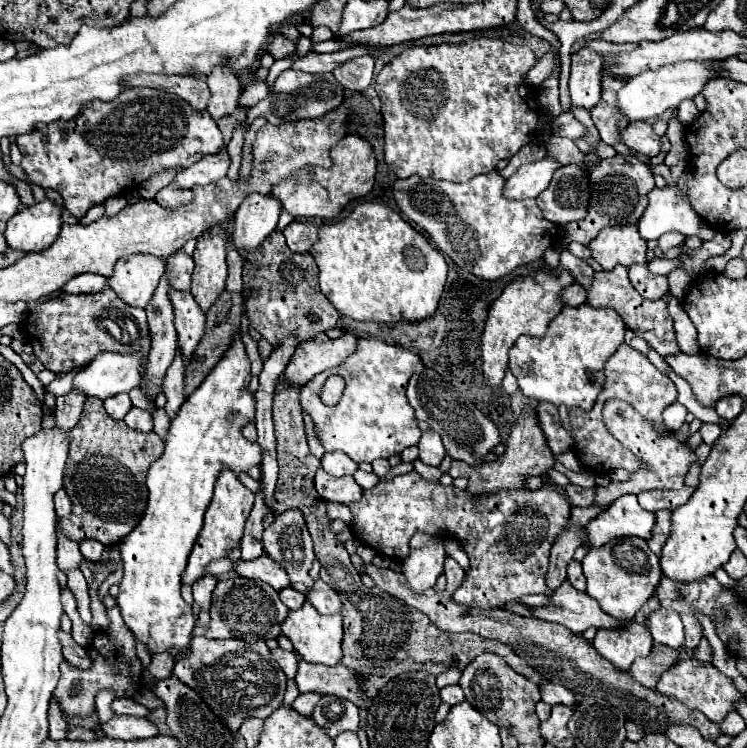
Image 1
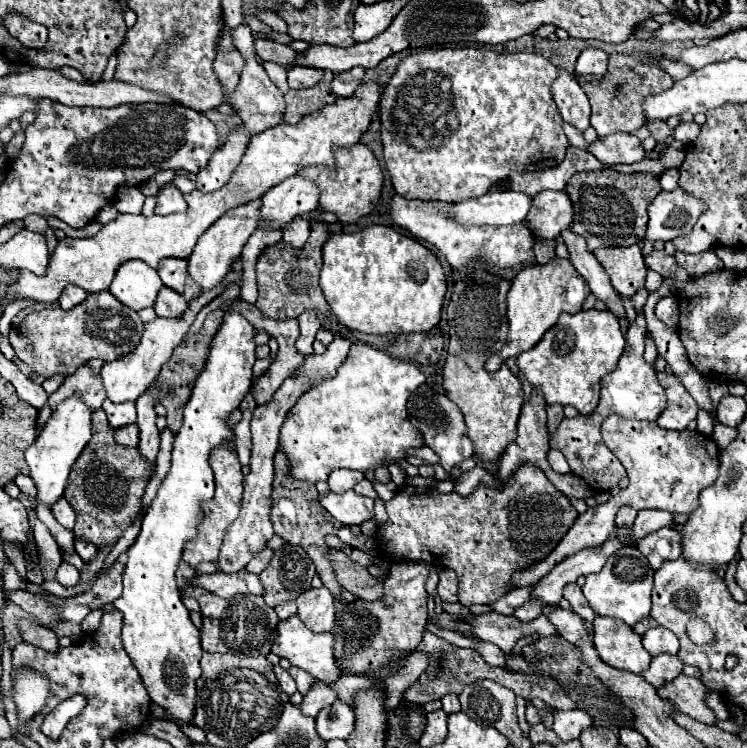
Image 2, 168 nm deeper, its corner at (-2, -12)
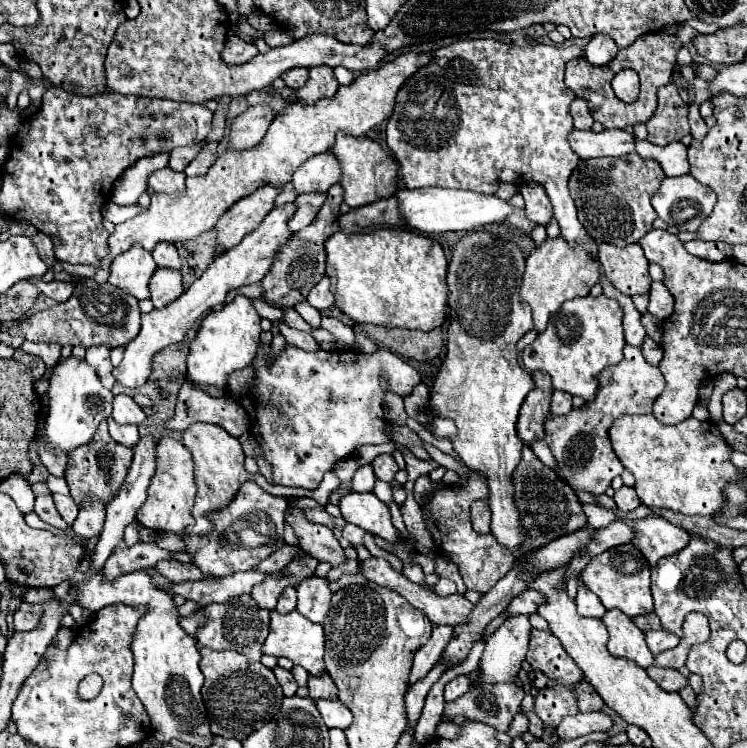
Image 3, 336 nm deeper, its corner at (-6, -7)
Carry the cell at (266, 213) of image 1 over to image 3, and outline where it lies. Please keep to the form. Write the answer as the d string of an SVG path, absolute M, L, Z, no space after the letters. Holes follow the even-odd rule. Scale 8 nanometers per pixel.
M330 151L320 153L312 159L308 159L304 165L298 167L298 171L292 175L292 185L298 195L302 193L326 193L332 185L336 185L340 179L340 165L330 155Z

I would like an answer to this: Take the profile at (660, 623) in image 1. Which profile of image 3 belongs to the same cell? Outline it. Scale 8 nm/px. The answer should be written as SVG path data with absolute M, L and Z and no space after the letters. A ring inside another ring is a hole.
M648 631L646 633L646 643L650 647L650 651L656 655L660 651L666 651L666 649L672 649L680 643L680 639L674 635L674 633L668 633L668 631Z

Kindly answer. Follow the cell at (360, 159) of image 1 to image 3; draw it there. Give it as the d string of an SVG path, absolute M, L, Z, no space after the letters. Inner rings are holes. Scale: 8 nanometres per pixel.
M336 135L336 143L330 149L334 159L340 163L342 177L340 185L344 189L344 203L348 203L352 209L358 209L362 205L370 205L382 197L390 197L396 191L396 177L398 177L398 165L396 161L372 139L368 137L352 137L352 135Z

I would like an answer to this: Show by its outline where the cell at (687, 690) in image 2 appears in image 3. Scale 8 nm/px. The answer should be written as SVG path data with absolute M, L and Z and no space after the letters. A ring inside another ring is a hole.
M648 667L648 675L664 689L664 691L680 691L688 687L688 679L676 669L662 669L662 667Z

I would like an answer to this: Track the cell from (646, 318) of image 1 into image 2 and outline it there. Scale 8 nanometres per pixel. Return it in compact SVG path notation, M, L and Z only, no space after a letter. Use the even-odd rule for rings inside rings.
M664 296L664 298L660 298L658 304L656 304L656 316L658 316L664 324L676 328L676 324L678 324L678 304L676 304L676 298L674 298L674 296Z

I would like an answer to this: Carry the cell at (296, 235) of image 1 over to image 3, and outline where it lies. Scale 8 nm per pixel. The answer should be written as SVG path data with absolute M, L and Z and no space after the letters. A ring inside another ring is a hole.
M316 193L302 194L296 199L296 211L294 211L294 219L288 221L288 227L292 233L308 227L308 223L316 217L320 207L324 203L324 195L316 195Z

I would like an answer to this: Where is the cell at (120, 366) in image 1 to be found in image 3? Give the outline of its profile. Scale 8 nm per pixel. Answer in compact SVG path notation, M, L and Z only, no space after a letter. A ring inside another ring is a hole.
M292 203L284 205L284 207L274 207L264 217L260 227L256 227L256 231L248 233L236 247L232 247L232 251L226 251L224 255L214 259L212 265L204 271L204 275L200 279L196 279L176 301L166 305L164 309L154 309L152 313L144 313L142 315L142 329L140 329L138 337L132 339L132 343L126 345L122 363L118 367L114 367L114 371L112 371L116 381L126 389L142 387L148 381L148 377L152 375L152 359L158 351L162 351L170 343L184 341L184 337L192 329L192 325L204 313L208 313L210 307L224 303L224 297L226 297L228 291L244 287L244 285L258 283L268 273L276 249L280 245L284 245L288 241L288 237L292 235L288 225L286 225L288 219L292 217L292 213L294 213Z

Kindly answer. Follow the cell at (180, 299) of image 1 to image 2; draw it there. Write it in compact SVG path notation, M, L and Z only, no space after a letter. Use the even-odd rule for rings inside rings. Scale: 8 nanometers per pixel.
M162 286L158 292L158 298L154 302L154 312L156 312L156 316L172 318L172 316L182 316L186 306L188 306L188 302L184 300L184 296L180 292L172 292L172 288Z

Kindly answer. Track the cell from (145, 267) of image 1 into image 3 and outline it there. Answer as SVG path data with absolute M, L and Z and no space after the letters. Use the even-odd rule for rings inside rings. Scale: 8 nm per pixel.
M132 245L128 251L118 255L110 267L108 283L116 285L136 299L150 299L148 283L156 271L156 263L148 251L142 251L140 245Z

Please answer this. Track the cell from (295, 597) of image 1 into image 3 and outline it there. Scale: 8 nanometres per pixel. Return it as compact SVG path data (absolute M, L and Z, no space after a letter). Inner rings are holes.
M286 587L284 593L280 595L278 599L278 605L276 605L276 611L278 613L290 613L296 609L296 589L294 587Z

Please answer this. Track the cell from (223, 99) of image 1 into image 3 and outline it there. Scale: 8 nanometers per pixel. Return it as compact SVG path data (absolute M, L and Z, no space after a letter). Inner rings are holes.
M230 35L222 51L222 61L226 65L242 65L258 55L258 49L252 43L242 41L238 35Z

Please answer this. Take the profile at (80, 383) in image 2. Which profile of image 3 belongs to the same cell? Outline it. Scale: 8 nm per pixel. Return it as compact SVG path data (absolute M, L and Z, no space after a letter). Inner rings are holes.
M100 345L100 347L88 347L86 349L86 363L94 367L94 371L98 373L100 381L104 383L104 387L112 389L116 379L112 377L112 363L110 363L110 347Z

